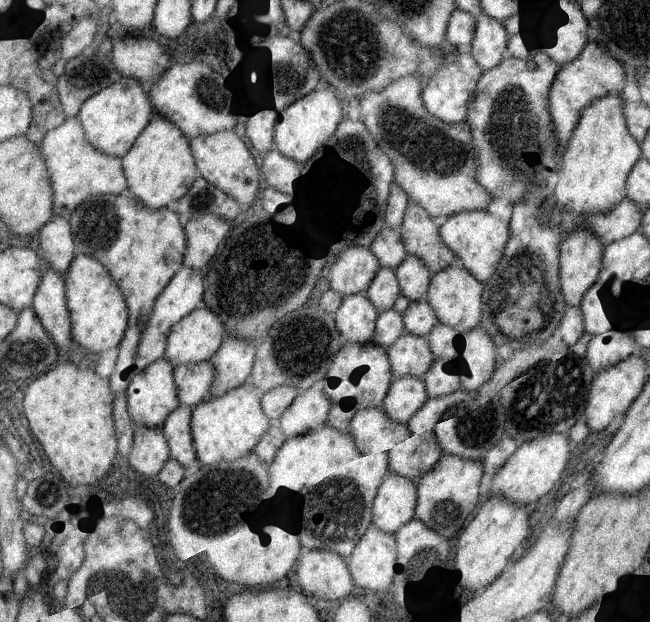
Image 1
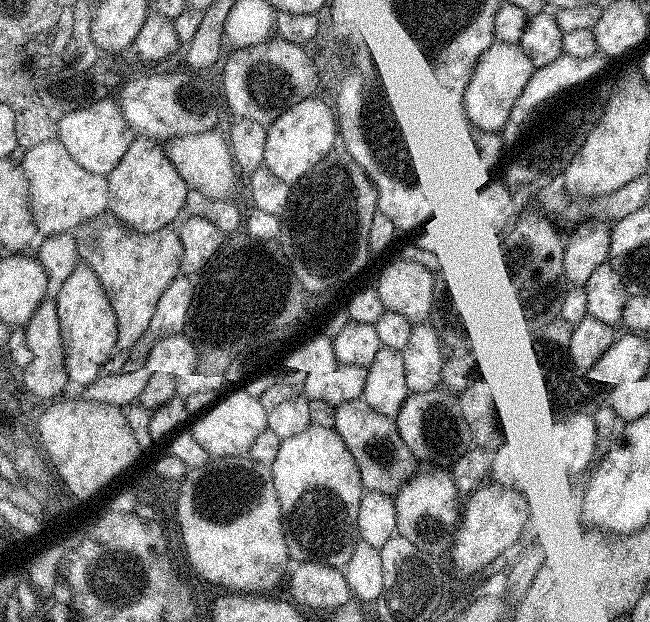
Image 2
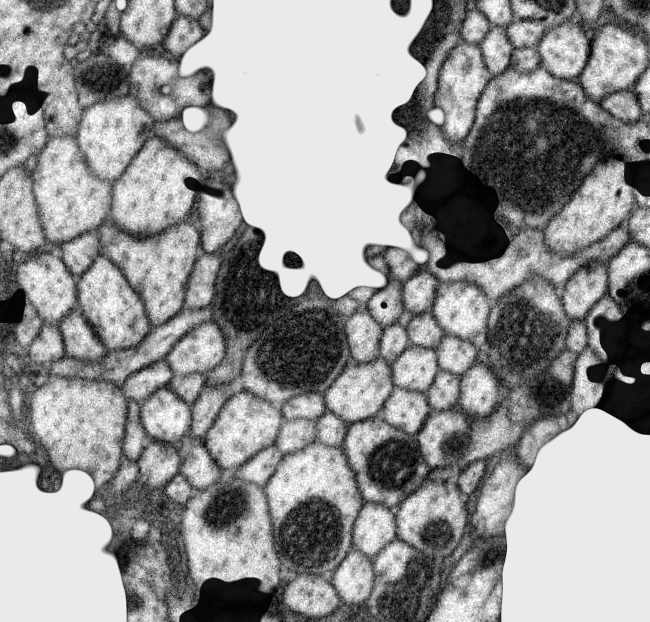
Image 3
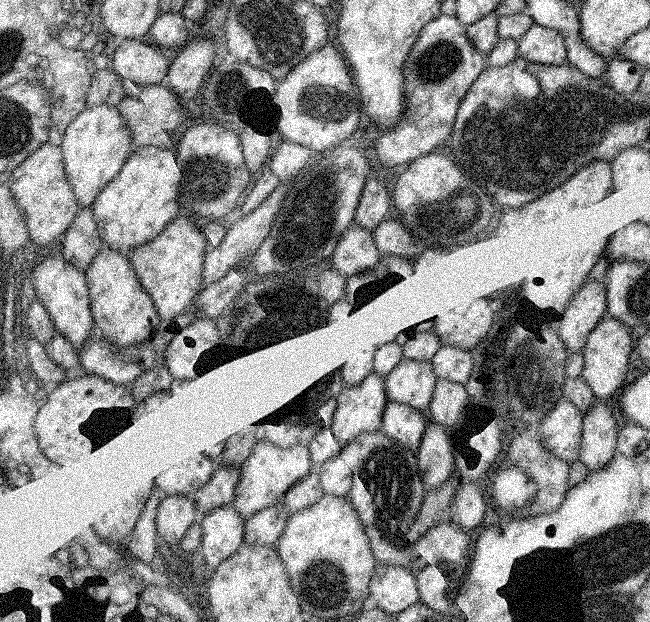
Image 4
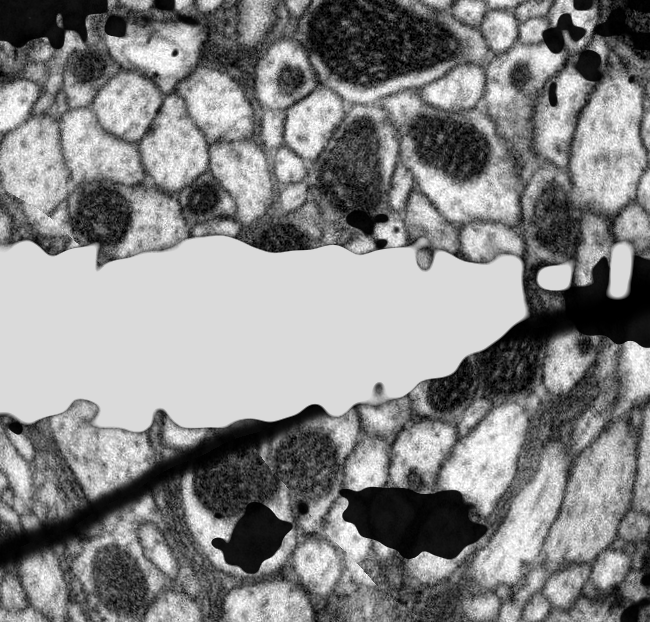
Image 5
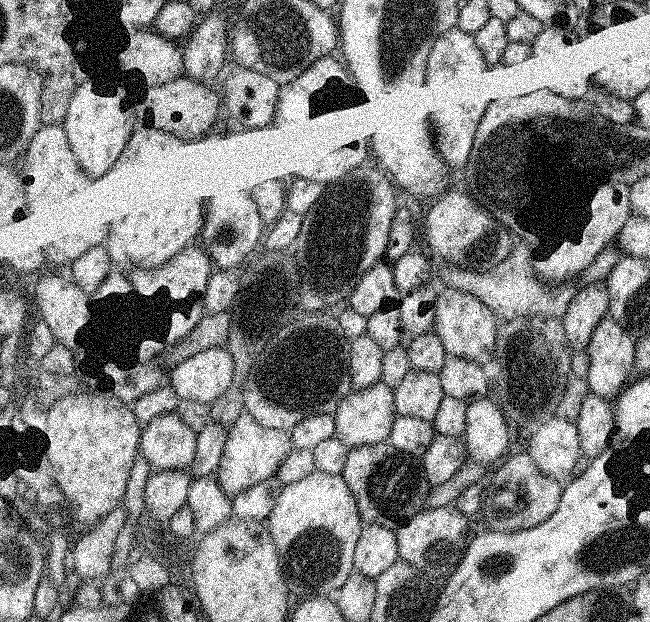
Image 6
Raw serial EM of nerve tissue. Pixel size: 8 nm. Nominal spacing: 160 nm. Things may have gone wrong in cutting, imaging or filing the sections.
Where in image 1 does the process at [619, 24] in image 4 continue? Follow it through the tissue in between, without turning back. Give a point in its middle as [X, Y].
[593, 74]

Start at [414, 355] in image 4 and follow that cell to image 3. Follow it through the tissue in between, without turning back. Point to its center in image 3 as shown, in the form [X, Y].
[423, 330]

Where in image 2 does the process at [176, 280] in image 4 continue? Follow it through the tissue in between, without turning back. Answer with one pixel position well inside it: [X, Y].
[136, 269]

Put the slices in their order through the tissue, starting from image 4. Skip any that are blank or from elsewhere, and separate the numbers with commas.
4, 6, 3, 2, 1, 5

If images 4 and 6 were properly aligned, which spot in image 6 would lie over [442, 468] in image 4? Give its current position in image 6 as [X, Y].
[446, 477]

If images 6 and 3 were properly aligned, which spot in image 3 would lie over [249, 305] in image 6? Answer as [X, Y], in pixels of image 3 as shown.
[243, 288]

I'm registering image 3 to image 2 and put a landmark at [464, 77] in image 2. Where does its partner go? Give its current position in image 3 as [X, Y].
[436, 73]

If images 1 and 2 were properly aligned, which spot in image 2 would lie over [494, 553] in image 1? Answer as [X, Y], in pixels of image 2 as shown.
[478, 563]

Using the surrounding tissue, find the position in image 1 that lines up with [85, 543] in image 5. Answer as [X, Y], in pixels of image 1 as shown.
[77, 571]

